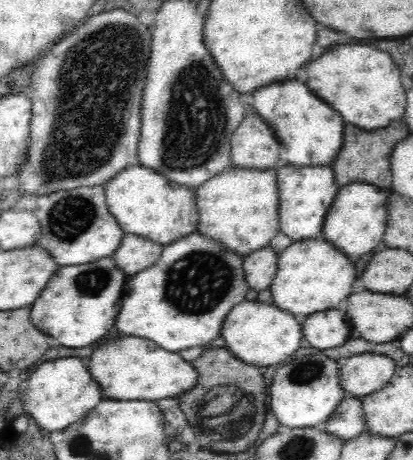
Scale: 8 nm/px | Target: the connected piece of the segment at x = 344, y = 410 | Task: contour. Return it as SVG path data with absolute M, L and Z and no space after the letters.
M345 395L340 405L326 419L323 427L326 432L344 442L358 437L367 428L362 414L361 398Z

